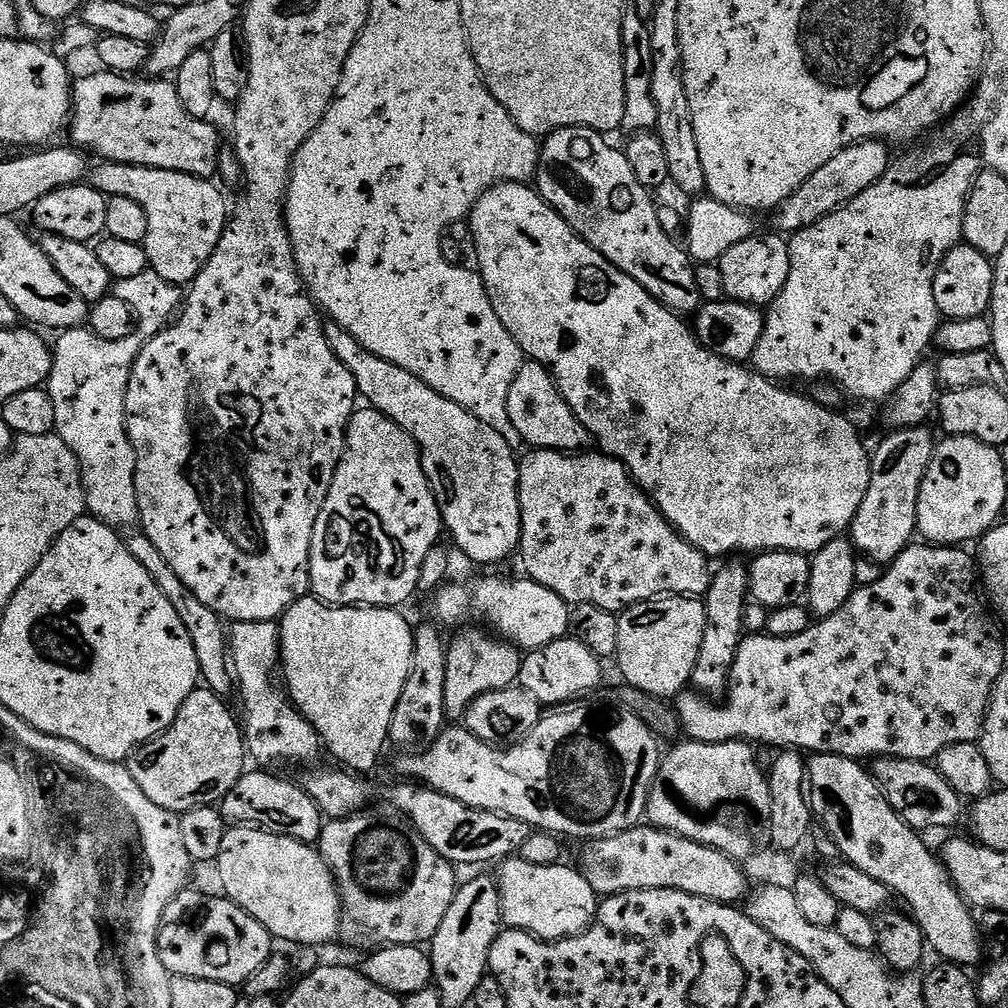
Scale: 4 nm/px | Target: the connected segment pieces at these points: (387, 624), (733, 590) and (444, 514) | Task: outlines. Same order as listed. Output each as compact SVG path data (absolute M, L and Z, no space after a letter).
M309 594L294 602L284 611L278 623L280 626L280 664L282 665L282 680L286 685L286 691L295 704L296 709L302 713L314 726L314 730L320 736L321 745L333 756L337 765L343 766L353 774L372 774L380 755L384 752L384 743L387 745L390 740L390 726L394 718L394 710L398 706L398 698L402 698L402 690L406 686L406 678L410 678L412 669L412 655L414 654L413 625L408 625L408 620L403 616L403 611L394 608L370 608L367 606L333 606L317 600Z
M743 563L728 564L720 573L717 571L713 575L712 584L703 597L708 621L702 634L702 650L698 650L698 662L694 662L691 683L695 691L709 698L723 697L728 691L728 676L732 673L736 651L746 635L743 628L743 610L749 600L748 570Z
M325 323L324 333L330 342L334 354L338 354L338 362L350 370L356 383L357 393L364 396L369 405L377 408L384 416L391 420L402 430L406 430L414 438L420 448L420 461L424 467L426 478L430 482L432 492L440 507L440 518L443 527L452 535L452 540L476 564L496 564L508 555L515 553L520 546L522 534L522 514L520 513L520 466L517 453L494 430L494 426L486 426L470 410L458 406L458 402L450 402L442 398L426 382L422 382L410 370L402 370L402 366L394 366L394 362L386 362L386 358L378 358L378 354L370 354L354 334L337 324Z

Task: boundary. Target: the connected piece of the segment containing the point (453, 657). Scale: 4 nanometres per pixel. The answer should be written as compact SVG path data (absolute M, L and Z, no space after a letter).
M468 626L457 631L453 635L457 636L450 640L447 645L444 714L452 722L459 721L463 717L464 711L475 700L482 698L482 694L490 694L494 690L511 688L520 679L521 649L499 635L493 634L491 631L488 631L489 633L483 632L480 628L483 627Z

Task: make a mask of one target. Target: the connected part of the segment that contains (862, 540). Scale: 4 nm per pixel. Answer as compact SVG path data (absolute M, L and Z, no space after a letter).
M921 426L889 431L876 452L874 448L871 453L870 490L852 520L850 539L861 557L876 564L886 566L897 560L917 535L918 494L932 461L934 447L934 439L928 430Z

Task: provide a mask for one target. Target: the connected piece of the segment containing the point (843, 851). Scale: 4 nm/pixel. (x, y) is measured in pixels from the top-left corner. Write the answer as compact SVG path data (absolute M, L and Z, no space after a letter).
M816 754L807 761L808 782L806 791L812 801L813 817L828 832L829 840L836 843L836 851L847 863L852 864L862 874L870 874L870 878L878 878L888 888L889 893L901 896L908 903L907 911L916 925L922 930L924 943L940 955L941 961L949 964L979 965L986 952L986 944L982 939L980 925L973 909L960 891L952 885L948 869L944 867L941 857L936 856L924 845L924 840L917 829L911 828L901 816L890 806L884 792L876 783L871 771L861 761L852 760L848 756L825 756Z

